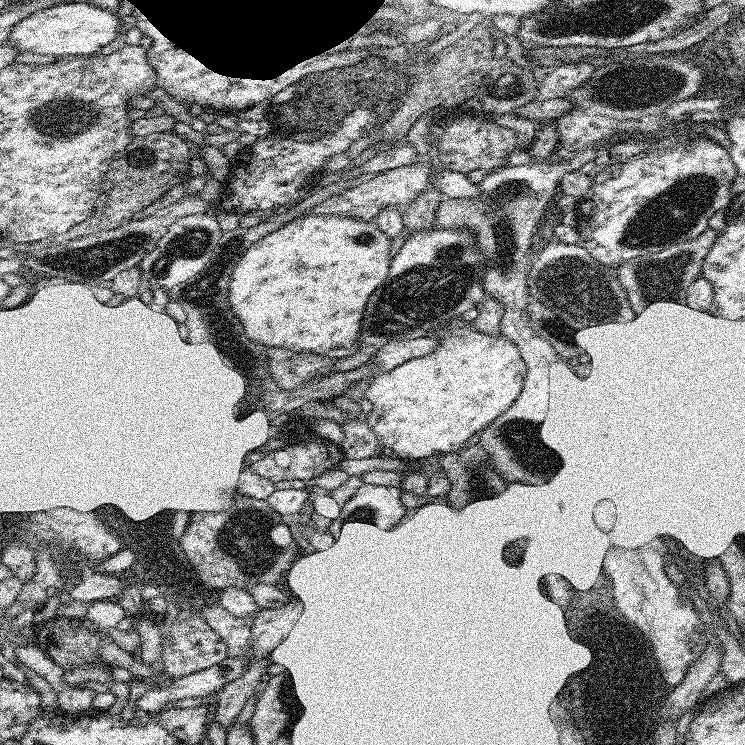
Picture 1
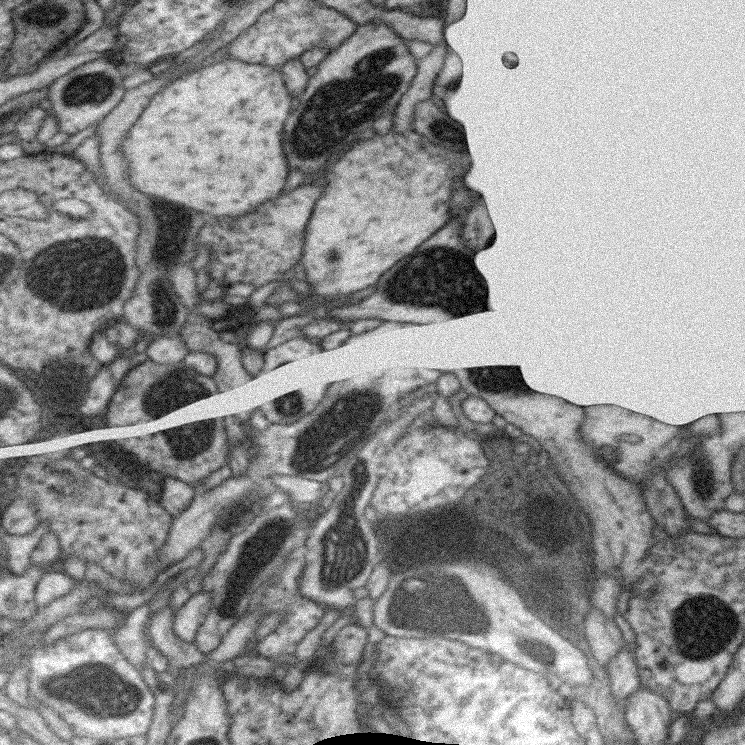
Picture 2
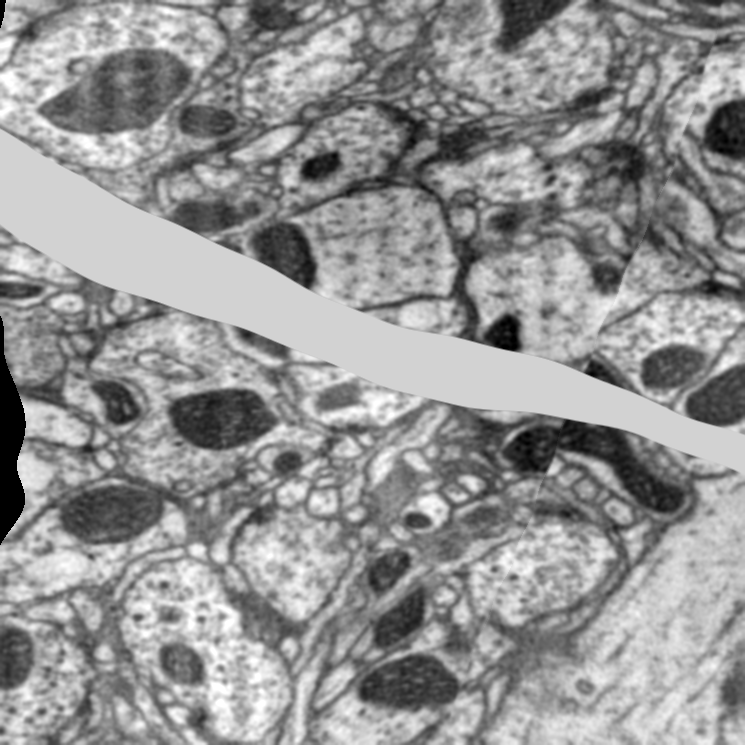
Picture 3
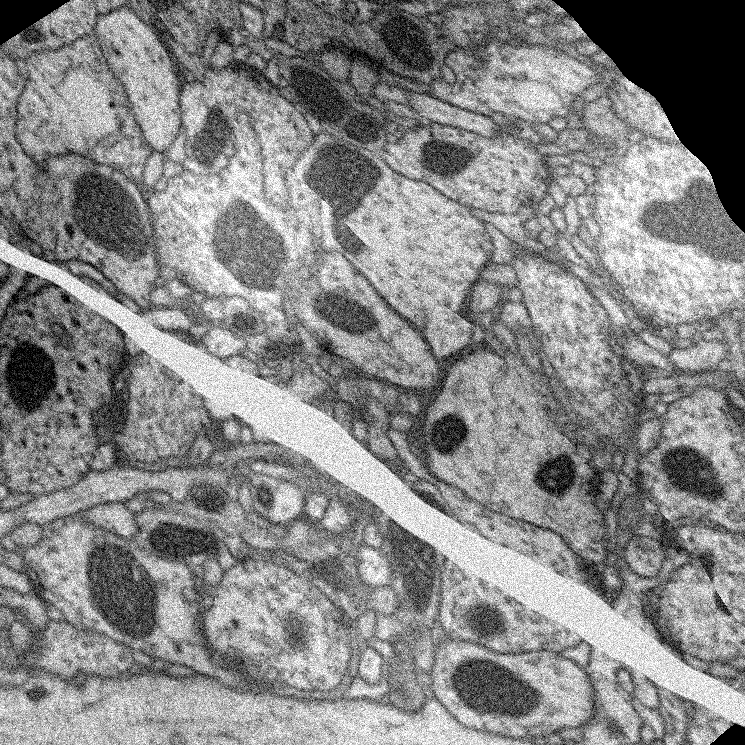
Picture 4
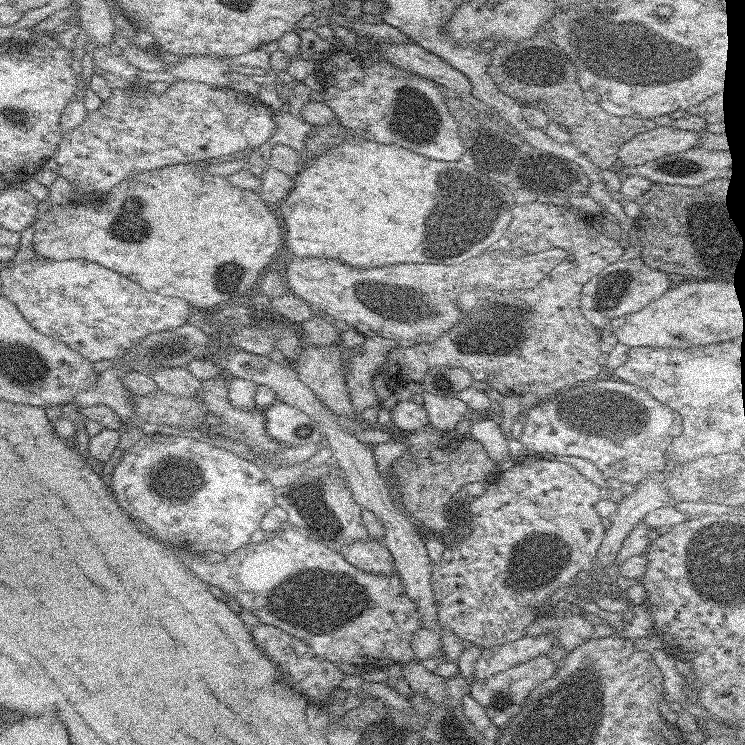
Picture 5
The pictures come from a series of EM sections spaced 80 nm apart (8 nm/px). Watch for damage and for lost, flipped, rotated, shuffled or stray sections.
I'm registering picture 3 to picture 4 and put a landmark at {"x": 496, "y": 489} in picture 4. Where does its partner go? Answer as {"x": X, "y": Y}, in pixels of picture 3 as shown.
{"x": 578, "y": 330}

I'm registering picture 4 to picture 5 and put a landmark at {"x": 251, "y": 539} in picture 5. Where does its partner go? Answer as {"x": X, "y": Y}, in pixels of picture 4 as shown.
{"x": 207, "y": 607}

